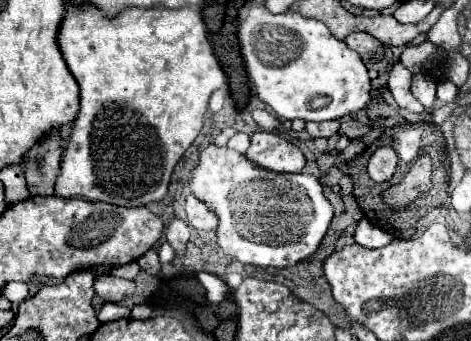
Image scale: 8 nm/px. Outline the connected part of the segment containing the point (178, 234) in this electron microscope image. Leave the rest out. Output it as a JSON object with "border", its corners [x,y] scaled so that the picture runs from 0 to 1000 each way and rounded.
{"border":[[[363,639],[363,651],[350,669],[350,698],[355,710],[372,727],[372,745],[393,739],[401,698],[406,698],[406,663],[393,645],[380,639]]]}

